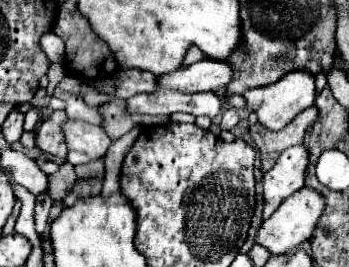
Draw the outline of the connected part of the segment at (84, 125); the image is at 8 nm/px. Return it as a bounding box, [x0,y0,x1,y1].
[61,120,111,166]

